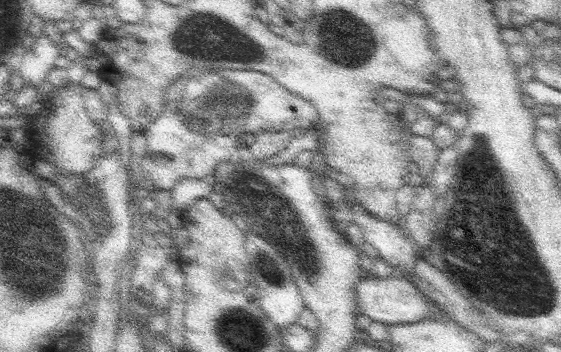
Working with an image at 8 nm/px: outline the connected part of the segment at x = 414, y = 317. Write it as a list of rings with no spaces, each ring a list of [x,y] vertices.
[[[375,275],[363,277],[357,283],[357,309],[361,315],[367,315],[371,321],[381,321],[385,325],[405,325],[405,323],[415,323],[423,321],[425,317],[447,317],[447,313],[439,311],[433,301],[429,301],[423,291],[417,289],[415,283],[411,283],[405,277],[387,277],[379,279]]]

